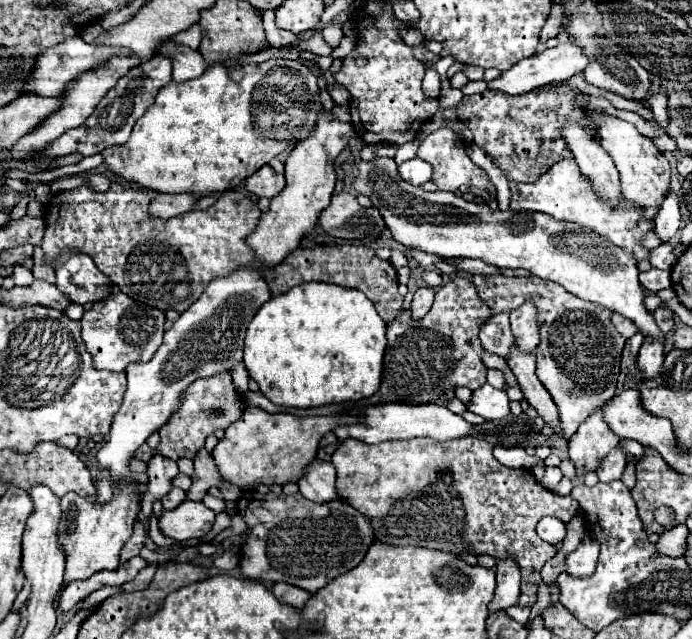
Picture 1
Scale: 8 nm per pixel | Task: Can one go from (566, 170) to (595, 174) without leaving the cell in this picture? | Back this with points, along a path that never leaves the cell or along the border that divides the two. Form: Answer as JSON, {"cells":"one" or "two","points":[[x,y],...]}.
{"cells":"two","points":[[574,160],[579,166],[580,172],[591,184],[591,189],[595,192],[596,197],[603,200],[604,204],[609,204],[610,208],[615,209]]}

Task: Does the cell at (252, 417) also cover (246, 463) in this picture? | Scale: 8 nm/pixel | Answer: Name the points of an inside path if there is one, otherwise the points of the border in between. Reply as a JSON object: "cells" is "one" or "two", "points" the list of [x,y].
{"cells":"one","points":[[242,442]]}

